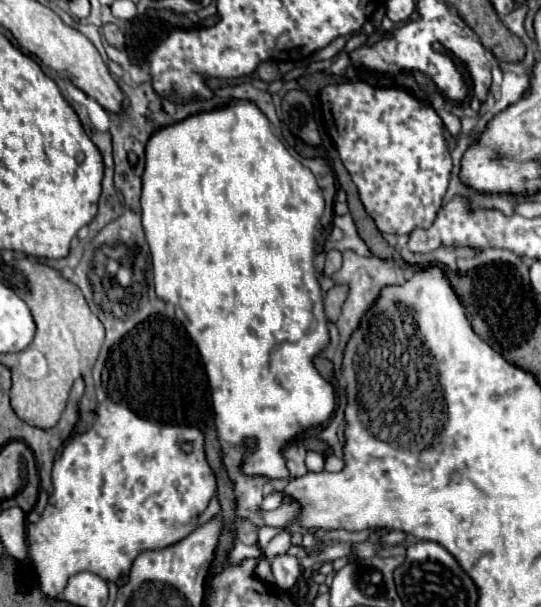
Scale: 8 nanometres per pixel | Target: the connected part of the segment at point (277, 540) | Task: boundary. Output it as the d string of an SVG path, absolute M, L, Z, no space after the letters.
M283 530L281 534L277 534L277 536L269 542L269 546L265 548L265 556L267 556L267 558L273 558L273 556L277 556L277 554L285 554L285 552L289 550L289 546L291 546L291 532L289 532L289 530Z

